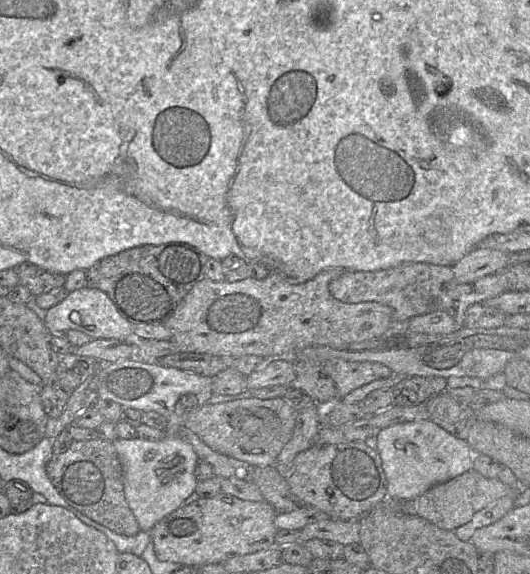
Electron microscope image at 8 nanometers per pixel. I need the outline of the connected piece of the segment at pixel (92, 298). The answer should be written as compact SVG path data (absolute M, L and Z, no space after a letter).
M82 288L70 292L61 303L47 310L43 318L51 334L64 334L77 330L94 339L125 339L134 335L134 326L118 311L109 296L95 288Z

